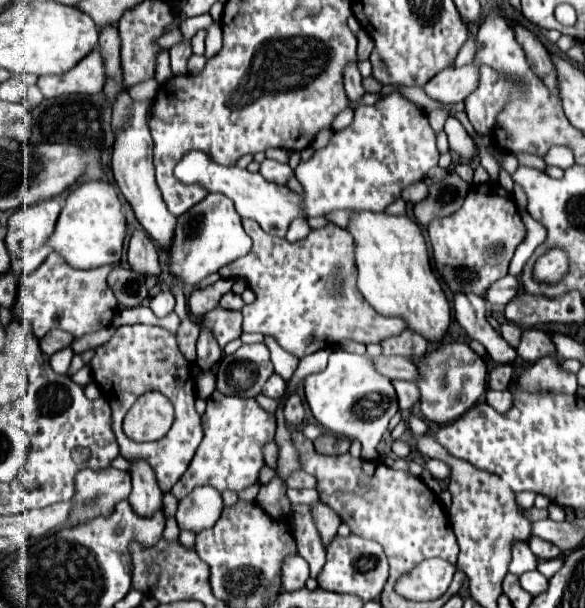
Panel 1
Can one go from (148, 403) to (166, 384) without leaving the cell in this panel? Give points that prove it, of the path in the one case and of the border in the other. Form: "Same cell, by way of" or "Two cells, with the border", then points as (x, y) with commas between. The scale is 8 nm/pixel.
Two cells, with the border (127, 414), (131, 406), (143, 394), (152, 391), (161, 392), (173, 404), (174, 422), (167, 435), (159, 441), (138, 442)

